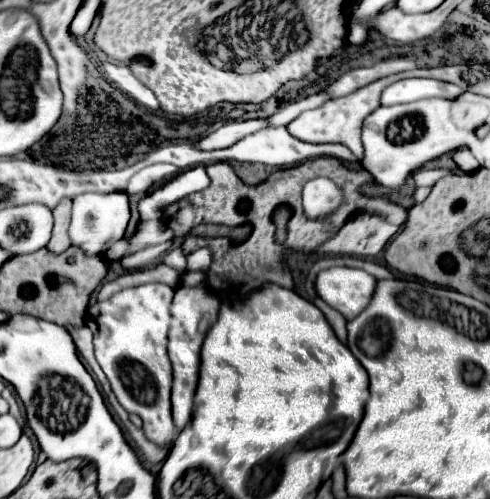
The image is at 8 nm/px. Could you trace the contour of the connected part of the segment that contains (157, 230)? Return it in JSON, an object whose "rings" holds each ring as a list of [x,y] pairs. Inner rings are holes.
{"rings":[[[144,220],[136,226],[136,232],[128,238],[128,250],[126,250],[124,256],[134,254],[134,252],[138,252],[142,248],[148,248],[148,246],[162,244],[166,240],[172,240],[172,230],[170,228],[166,228],[158,220]]]}

